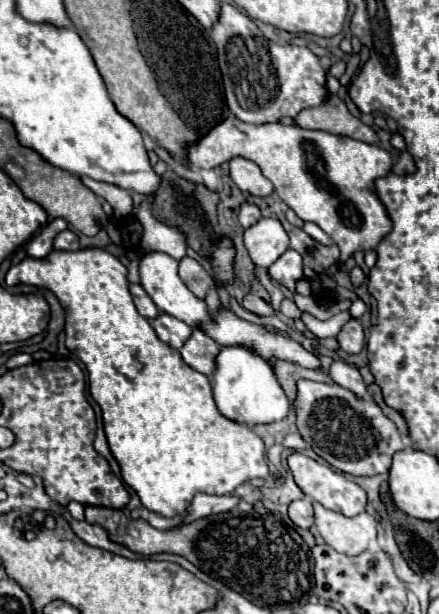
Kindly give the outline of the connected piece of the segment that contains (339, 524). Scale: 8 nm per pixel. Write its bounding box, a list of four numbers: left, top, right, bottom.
[314,503,376,557]

